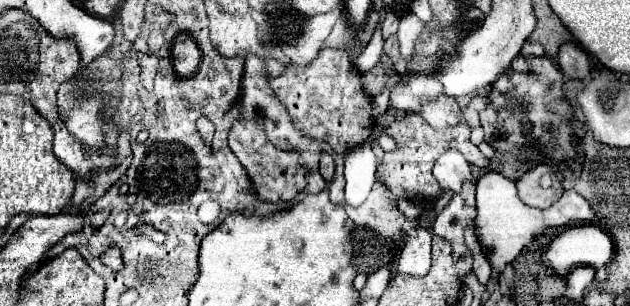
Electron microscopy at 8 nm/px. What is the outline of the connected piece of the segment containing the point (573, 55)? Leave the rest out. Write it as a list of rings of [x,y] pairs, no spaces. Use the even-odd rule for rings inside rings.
[[[574,41],[562,43],[558,51],[558,67],[568,79],[586,79],[590,73],[588,53]]]

